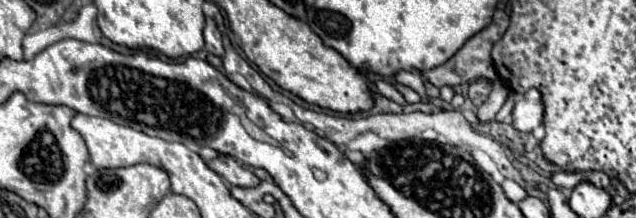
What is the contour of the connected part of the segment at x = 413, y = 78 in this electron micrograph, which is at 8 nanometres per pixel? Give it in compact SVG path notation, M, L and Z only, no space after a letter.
M399 70L399 72L395 72L395 80L397 80L397 82L403 82L405 86L411 86L413 90L417 90L417 92L423 96L423 102L427 102L427 98L425 98L425 86L423 86L423 78L421 78L419 74Z

